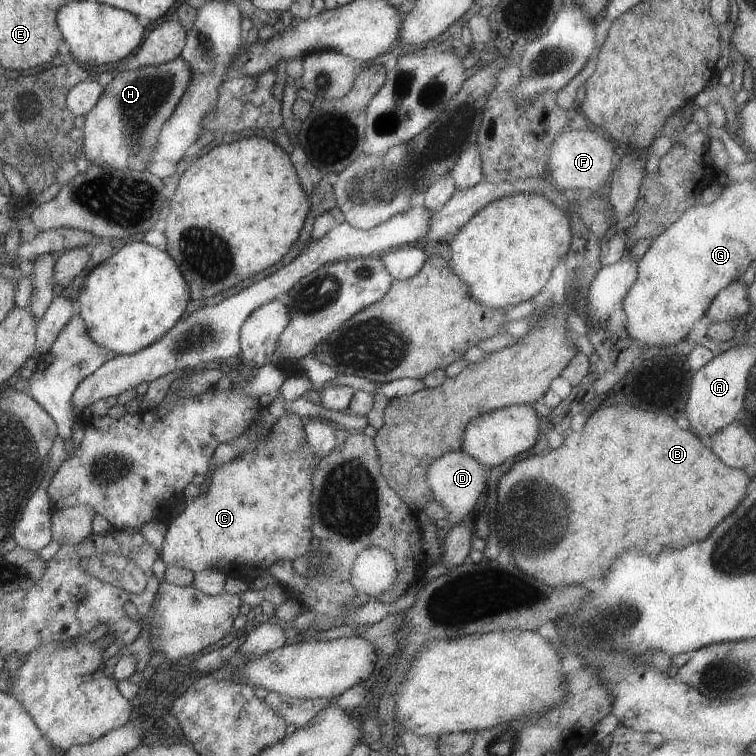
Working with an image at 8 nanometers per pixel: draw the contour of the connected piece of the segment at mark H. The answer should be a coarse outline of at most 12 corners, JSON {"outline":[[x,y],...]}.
{"outline":[[180,56],[117,72],[87,112],[89,163],[143,171],[192,78]]}

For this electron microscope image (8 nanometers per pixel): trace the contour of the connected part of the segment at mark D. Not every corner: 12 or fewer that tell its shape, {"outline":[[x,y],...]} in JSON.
{"outline":[[461,450],[425,472],[451,528],[485,492],[487,468]]}

